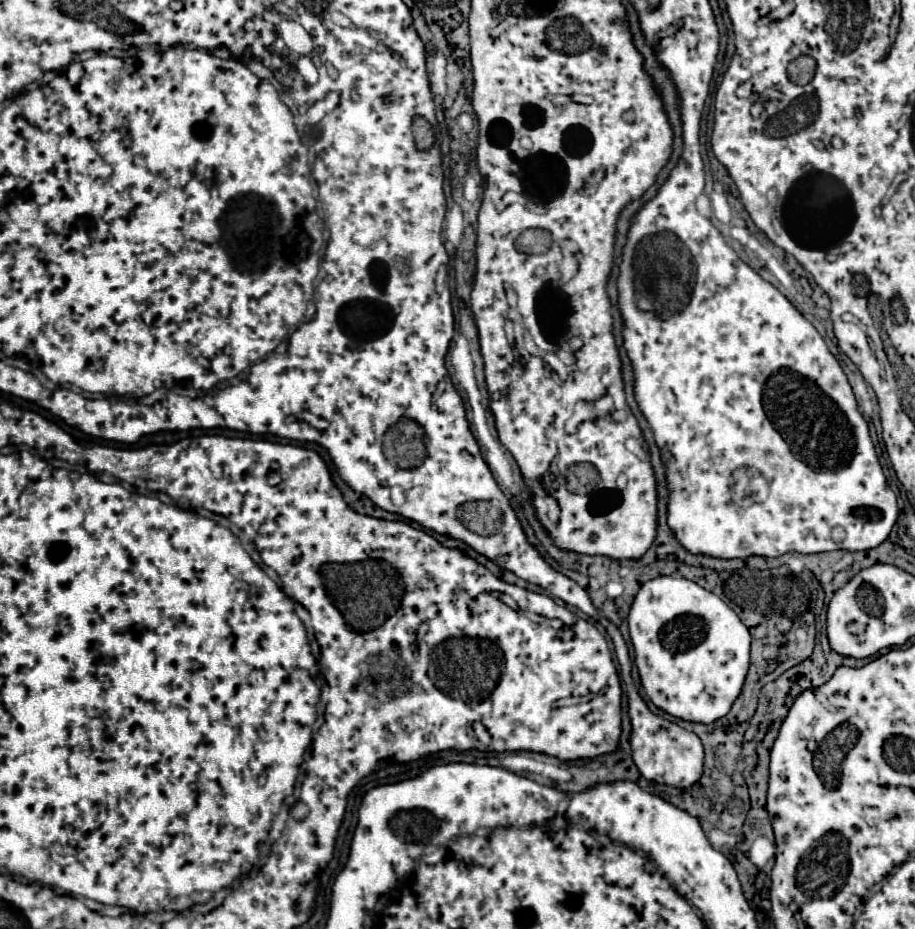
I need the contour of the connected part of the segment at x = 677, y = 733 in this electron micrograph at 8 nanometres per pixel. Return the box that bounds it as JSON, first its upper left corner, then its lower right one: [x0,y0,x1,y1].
[605,618,703,788]

